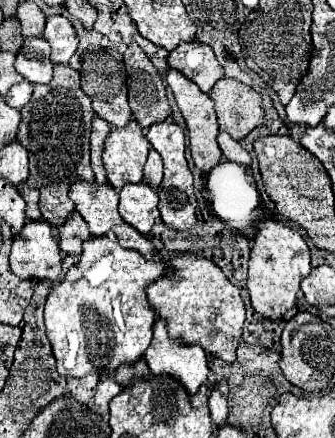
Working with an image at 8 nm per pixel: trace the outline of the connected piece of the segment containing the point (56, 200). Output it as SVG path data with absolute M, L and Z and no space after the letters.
M55 65L51 83L33 85L31 103L21 111L17 141L29 153L27 185L39 191L39 209L53 229L61 229L71 211L75 211L75 205L67 195L69 187L77 181L95 183L95 175L89 165L89 135L93 119L95 111L91 107L91 97L81 91L79 73L69 65Z

